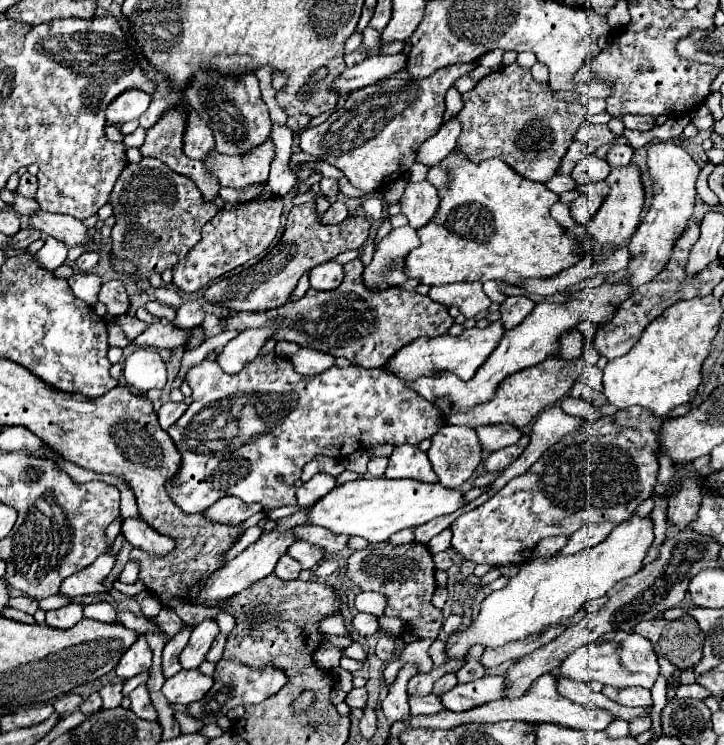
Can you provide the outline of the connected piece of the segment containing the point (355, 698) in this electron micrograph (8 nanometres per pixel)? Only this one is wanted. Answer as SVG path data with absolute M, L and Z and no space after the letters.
M354 688L354 690L346 696L346 704L348 704L350 708L360 708L360 710L364 710L364 708L366 708L366 700L368 700L366 688Z

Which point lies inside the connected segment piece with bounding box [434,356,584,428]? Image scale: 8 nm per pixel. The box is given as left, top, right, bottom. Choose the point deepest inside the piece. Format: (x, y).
(521, 397)

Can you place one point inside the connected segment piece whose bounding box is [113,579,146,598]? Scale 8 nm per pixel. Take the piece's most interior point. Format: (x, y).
(131, 590)

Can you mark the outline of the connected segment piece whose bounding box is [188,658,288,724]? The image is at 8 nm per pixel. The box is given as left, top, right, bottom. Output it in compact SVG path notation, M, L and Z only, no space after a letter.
M222 658L222 660L216 662L214 686L208 690L208 694L202 700L188 706L188 714L192 714L194 718L200 718L204 724L210 724L210 722L216 722L222 716L226 716L226 712L230 708L264 702L266 698L274 696L284 684L288 684L288 674L282 668L272 668L272 666L248 668L246 664L236 664L232 660Z

